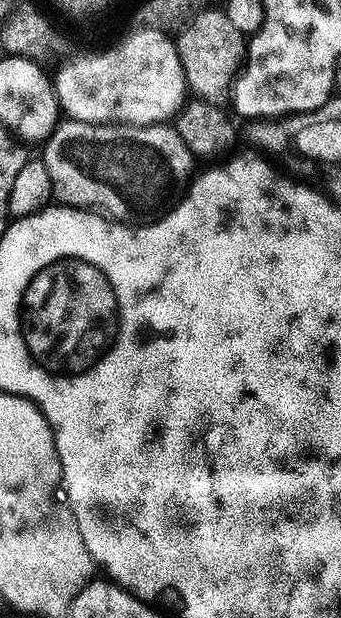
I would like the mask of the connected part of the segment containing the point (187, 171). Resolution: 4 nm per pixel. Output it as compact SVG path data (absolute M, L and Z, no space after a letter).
M65 118L43 148L53 200L58 205L92 210L134 226L160 220L177 203L195 170L193 152L168 123L92 124Z

